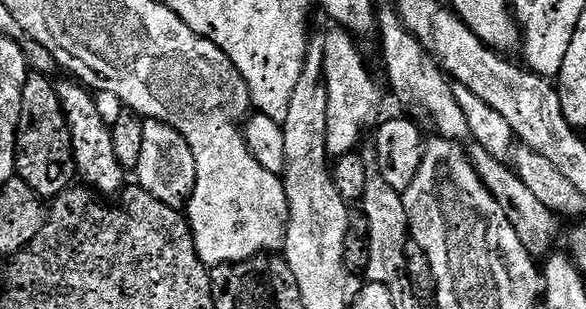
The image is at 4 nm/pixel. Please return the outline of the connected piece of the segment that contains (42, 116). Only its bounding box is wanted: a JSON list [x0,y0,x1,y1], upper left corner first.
[16,71,77,198]

